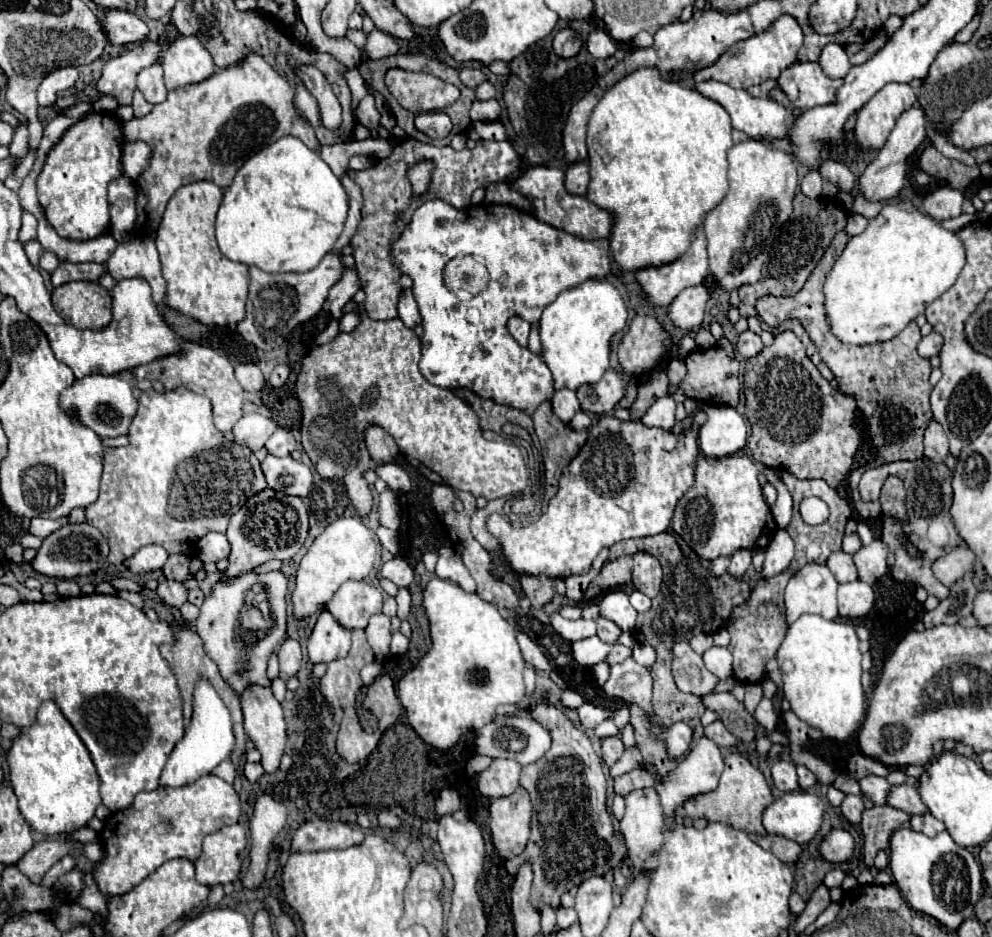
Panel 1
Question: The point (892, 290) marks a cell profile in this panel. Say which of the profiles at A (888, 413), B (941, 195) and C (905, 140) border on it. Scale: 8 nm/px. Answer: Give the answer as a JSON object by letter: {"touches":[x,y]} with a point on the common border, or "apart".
{"A":{"touches":[828,320]},"B":{"touches":[928,214]},"C":{"touches":[891,199]}}

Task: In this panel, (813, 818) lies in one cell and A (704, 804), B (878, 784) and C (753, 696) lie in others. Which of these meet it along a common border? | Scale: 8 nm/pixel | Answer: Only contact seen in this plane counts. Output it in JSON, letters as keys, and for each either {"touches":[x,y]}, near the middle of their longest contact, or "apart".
{"A":{"touches":[762,814]},"B":"apart","C":"apart"}

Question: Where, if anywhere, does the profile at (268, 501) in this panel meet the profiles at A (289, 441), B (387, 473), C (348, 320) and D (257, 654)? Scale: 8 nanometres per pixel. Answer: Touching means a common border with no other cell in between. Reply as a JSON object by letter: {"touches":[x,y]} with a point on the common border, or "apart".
{"A":"apart","B":"apart","C":"apart","D":{"touches":[241,573]}}

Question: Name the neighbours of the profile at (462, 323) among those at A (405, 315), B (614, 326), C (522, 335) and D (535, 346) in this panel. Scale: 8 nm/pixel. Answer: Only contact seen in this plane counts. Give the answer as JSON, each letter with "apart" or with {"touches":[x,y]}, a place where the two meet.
{"A":{"touches":[417,306]},"B":{"touches":[567,289]},"C":{"touches":[510,332]},"D":{"touches":[533,351]}}

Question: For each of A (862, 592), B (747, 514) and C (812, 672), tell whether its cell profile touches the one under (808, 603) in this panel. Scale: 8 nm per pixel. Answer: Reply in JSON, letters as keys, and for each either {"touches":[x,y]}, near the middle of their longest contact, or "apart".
{"A":{"touches":[837,601]},"B":"apart","C":{"touches":[815,614]}}

